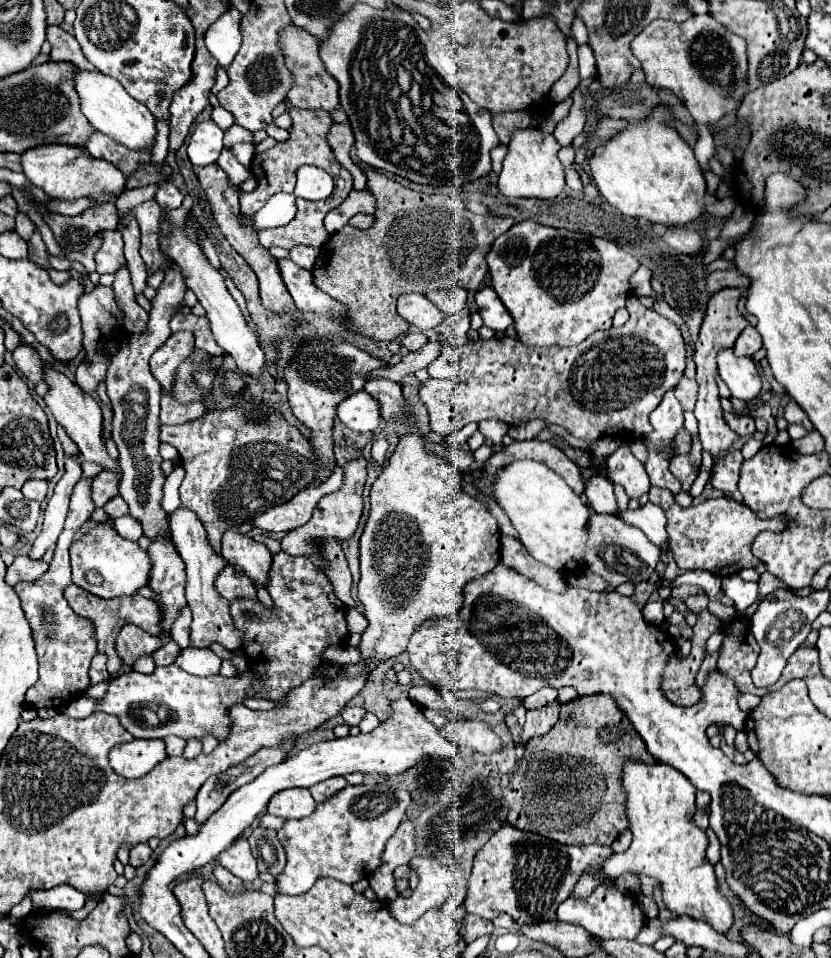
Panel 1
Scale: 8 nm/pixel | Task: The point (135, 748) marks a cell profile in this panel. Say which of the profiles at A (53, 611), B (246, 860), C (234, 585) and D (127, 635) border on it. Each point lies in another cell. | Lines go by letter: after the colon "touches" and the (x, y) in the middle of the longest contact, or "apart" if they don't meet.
A: apart
B: apart
C: apart
D: apart

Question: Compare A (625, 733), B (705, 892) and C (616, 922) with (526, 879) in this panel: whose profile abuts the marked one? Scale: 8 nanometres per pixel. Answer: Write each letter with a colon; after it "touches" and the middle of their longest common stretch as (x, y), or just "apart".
A: touches (554, 840)
B: touches (585, 871)
C: touches (558, 906)

